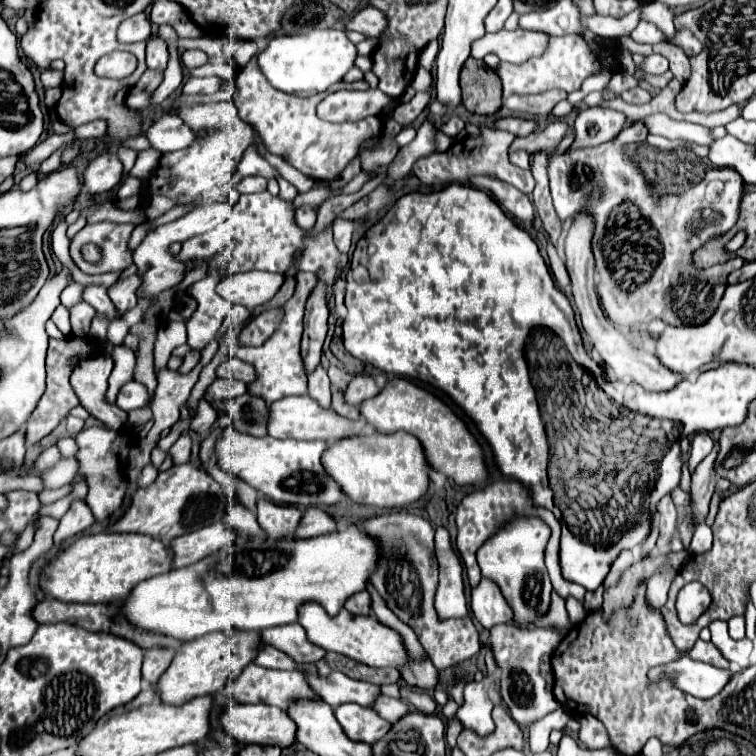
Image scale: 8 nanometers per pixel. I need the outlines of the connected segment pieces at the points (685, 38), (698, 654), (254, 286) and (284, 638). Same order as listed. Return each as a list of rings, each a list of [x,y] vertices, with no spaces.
[[[680,30],[680,32],[676,32],[672,44],[674,44],[674,46],[680,46],[688,56],[698,54],[698,52],[702,50],[702,44],[698,42],[698,38],[694,38],[688,30]]]
[[[698,640],[694,644],[694,648],[688,652],[688,656],[692,660],[698,660],[698,662],[704,662],[704,664],[710,664],[710,666],[716,666],[716,668],[730,668],[730,662],[720,654],[720,650],[712,644],[712,642],[704,642],[704,640]]]
[[[262,270],[232,274],[228,278],[232,304],[242,304],[248,310],[262,306],[278,292],[282,282],[284,282],[282,274],[270,274],[270,272],[262,272]]]
[[[298,622],[260,630],[260,640],[290,654],[290,658],[296,664],[318,662],[322,658],[322,654],[326,654],[320,646],[306,642],[306,632],[302,630],[302,626],[298,626]]]

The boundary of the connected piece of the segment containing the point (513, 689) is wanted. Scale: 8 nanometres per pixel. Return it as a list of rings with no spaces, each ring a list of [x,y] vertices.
[[[512,622],[494,626],[490,630],[488,648],[492,650],[492,656],[494,656],[500,672],[502,672],[502,676],[500,676],[500,694],[502,694],[504,704],[512,712],[512,718],[520,726],[528,726],[530,722],[540,720],[546,714],[560,708],[554,694],[546,692],[544,678],[540,674],[540,658],[546,652],[554,652],[560,638],[562,636],[560,636],[558,630],[544,630],[544,628],[536,628],[536,626],[518,628]]]

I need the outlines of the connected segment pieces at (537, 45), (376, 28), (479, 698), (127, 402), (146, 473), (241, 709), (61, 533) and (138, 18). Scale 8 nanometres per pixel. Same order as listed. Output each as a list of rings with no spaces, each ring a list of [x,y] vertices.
[[[500,30],[496,34],[484,34],[482,38],[472,42],[470,56],[476,60],[482,60],[486,54],[498,54],[500,60],[512,62],[512,64],[522,64],[526,58],[540,54],[542,48],[546,48],[546,34],[538,32],[528,32],[528,30]]]
[[[372,6],[358,10],[346,24],[344,30],[356,30],[364,36],[378,38],[380,32],[386,28],[386,18],[382,18],[380,10],[374,10]]]
[[[468,682],[464,686],[464,704],[458,708],[456,716],[462,720],[464,728],[472,728],[474,732],[486,736],[494,730],[492,722],[492,702],[488,698],[486,682]]]
[[[134,380],[126,382],[120,392],[118,392],[118,400],[116,400],[116,406],[130,412],[130,410],[138,410],[138,408],[144,408],[150,404],[150,394],[146,390],[144,384],[138,384]]]
[[[150,462],[150,464],[146,464],[146,466],[144,466],[144,470],[140,472],[140,476],[138,476],[136,484],[138,484],[138,486],[148,486],[148,484],[152,484],[152,482],[156,480],[156,476],[158,476],[158,470],[156,470],[156,468],[154,468],[154,464]]]
[[[234,704],[222,716],[220,724],[228,736],[242,744],[272,744],[286,748],[294,740],[294,722],[290,716],[268,704]]]
[[[72,500],[68,512],[60,518],[60,526],[54,534],[54,544],[62,544],[62,540],[70,538],[72,534],[82,532],[84,528],[94,524],[94,516],[84,500]]]
[[[144,12],[126,18],[120,26],[118,26],[118,42],[142,42],[148,40],[152,36],[152,28],[150,28],[150,20]]]

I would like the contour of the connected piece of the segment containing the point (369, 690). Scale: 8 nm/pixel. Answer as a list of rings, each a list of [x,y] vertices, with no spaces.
[[[302,672],[302,676],[310,684],[310,688],[332,708],[346,704],[346,702],[356,702],[360,706],[372,706],[374,696],[380,694],[378,686],[370,682],[352,680],[342,672],[334,672],[326,678],[322,678],[320,674],[310,674],[310,672]]]

